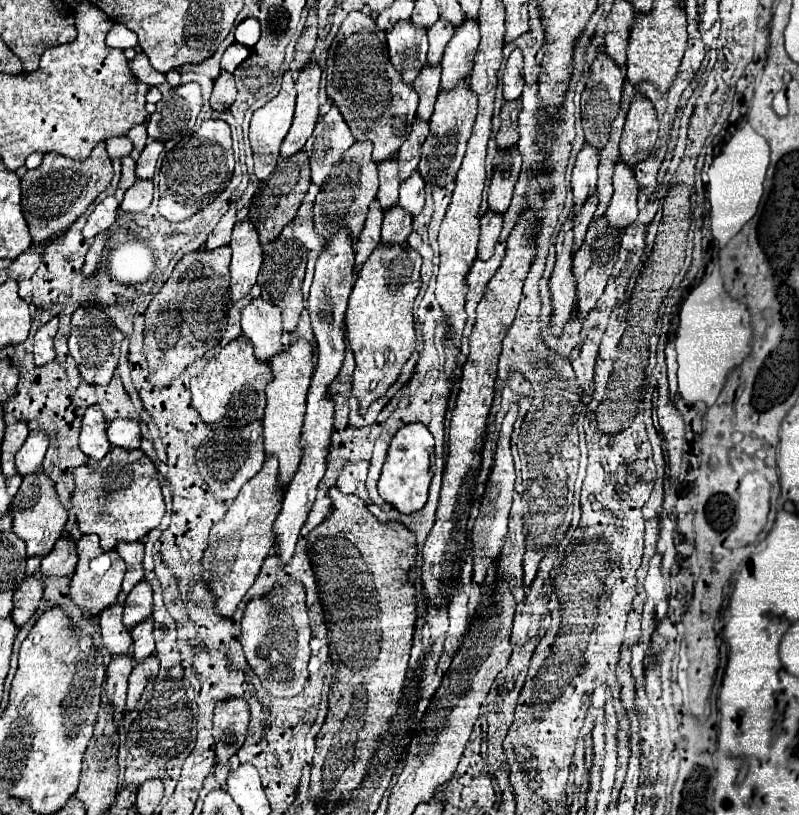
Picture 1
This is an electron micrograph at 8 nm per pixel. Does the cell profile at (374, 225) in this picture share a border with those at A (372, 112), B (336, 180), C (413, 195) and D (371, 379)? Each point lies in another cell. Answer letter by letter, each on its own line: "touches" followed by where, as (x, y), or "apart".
A: apart
B: touches (364, 220)
C: apart
D: touches (366, 258)

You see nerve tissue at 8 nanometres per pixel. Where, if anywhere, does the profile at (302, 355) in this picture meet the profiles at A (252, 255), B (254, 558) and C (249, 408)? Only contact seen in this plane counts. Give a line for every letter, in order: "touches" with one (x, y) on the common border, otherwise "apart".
A: apart
B: touches (277, 470)
C: touches (265, 387)

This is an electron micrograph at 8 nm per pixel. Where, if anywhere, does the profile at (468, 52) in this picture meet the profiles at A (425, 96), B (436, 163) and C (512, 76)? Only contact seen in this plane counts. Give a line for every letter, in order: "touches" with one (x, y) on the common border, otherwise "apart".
A: touches (440, 76)
B: touches (453, 86)
C: apart

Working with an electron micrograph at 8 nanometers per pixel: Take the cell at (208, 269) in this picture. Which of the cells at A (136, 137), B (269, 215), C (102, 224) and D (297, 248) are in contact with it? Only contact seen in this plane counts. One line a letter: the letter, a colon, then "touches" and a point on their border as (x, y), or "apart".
A: apart
B: apart
C: apart
D: apart

